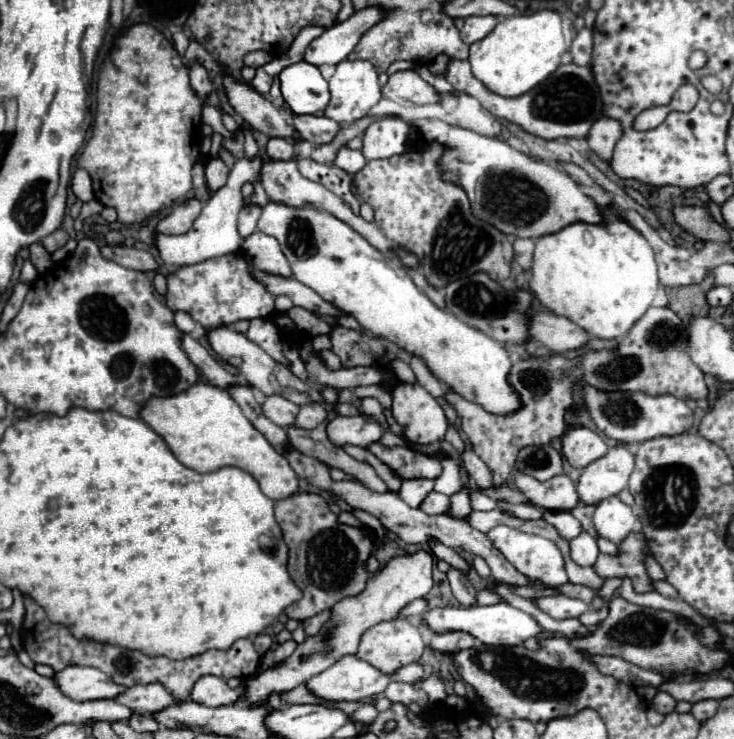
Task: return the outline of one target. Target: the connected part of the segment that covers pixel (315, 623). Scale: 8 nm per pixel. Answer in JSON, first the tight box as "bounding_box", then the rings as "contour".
{"bounding_box":[303,610,329,636],"contour":[[[325,610],[325,612],[317,614],[317,616],[311,616],[309,620],[305,620],[305,622],[303,622],[305,634],[307,634],[307,636],[315,636],[315,634],[321,630],[321,626],[327,622],[327,620],[329,620],[329,610]]]}

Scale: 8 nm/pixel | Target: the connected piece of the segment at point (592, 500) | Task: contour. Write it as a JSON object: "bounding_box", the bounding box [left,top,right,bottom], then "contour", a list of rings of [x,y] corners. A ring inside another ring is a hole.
{"bounding_box":[577,444,635,506],"contour":[[[623,444],[611,448],[603,458],[591,462],[579,476],[577,494],[587,506],[595,506],[605,498],[617,496],[629,480],[635,466],[635,454]]]}

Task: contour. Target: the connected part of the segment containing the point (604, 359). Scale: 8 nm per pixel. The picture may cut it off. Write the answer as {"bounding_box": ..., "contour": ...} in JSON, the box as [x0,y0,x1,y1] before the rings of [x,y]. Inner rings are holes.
{"bounding_box":[447,308,709,486],"contour":[[[649,308],[641,320],[629,330],[629,334],[615,346],[613,350],[599,350],[599,352],[589,352],[581,358],[567,360],[561,356],[545,356],[545,358],[527,358],[521,362],[513,364],[513,370],[509,374],[509,382],[515,386],[515,390],[521,396],[523,408],[517,410],[515,414],[509,416],[495,416],[487,414],[479,404],[467,402],[459,394],[449,392],[447,400],[455,406],[457,414],[461,416],[461,426],[463,432],[467,434],[473,452],[489,466],[493,472],[493,486],[503,486],[505,480],[511,476],[515,468],[515,458],[517,452],[523,446],[529,444],[549,444],[551,438],[559,438],[565,430],[565,410],[571,406],[571,386],[575,380],[581,384],[591,384],[599,390],[623,390],[623,392],[645,392],[649,396],[659,396],[659,394],[673,394],[677,398],[691,398],[691,400],[701,400],[709,396],[709,388],[705,382],[703,372],[691,362],[691,356],[687,352],[689,344],[689,328],[687,324],[671,310],[671,308]]]}

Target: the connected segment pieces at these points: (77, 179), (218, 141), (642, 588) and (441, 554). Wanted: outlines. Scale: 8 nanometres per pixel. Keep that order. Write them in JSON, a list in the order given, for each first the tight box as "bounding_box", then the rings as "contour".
[{"bounding_box":[71,168,93,202],"contour":[[[77,168],[75,174],[73,174],[73,184],[71,184],[75,196],[81,200],[81,202],[89,202],[93,200],[93,188],[91,188],[91,176],[89,172],[85,172],[83,168]]]},{"bounding_box":[205,133,227,190],"contour":[[[218,133],[212,135],[212,145],[209,152],[209,164],[205,168],[205,180],[207,180],[207,186],[211,190],[219,190],[221,186],[227,184],[227,166],[219,160],[219,149],[221,147],[223,137]]]},{"bounding_box":[595,534,651,592],"contour":[[[629,534],[621,546],[621,554],[617,558],[611,558],[607,554],[599,554],[595,562],[595,572],[603,578],[611,576],[629,576],[633,580],[635,592],[651,592],[651,580],[643,566],[643,556],[649,552],[647,540],[637,540],[633,534]]]},{"bounding_box":[429,540,469,572],"contour":[[[431,540],[429,546],[431,546],[431,552],[435,554],[435,558],[449,562],[453,568],[457,568],[457,570],[461,570],[461,572],[469,572],[469,564],[467,564],[463,558],[459,558],[459,554],[457,554],[453,548],[443,546],[443,544],[435,542],[435,540]]]}]

